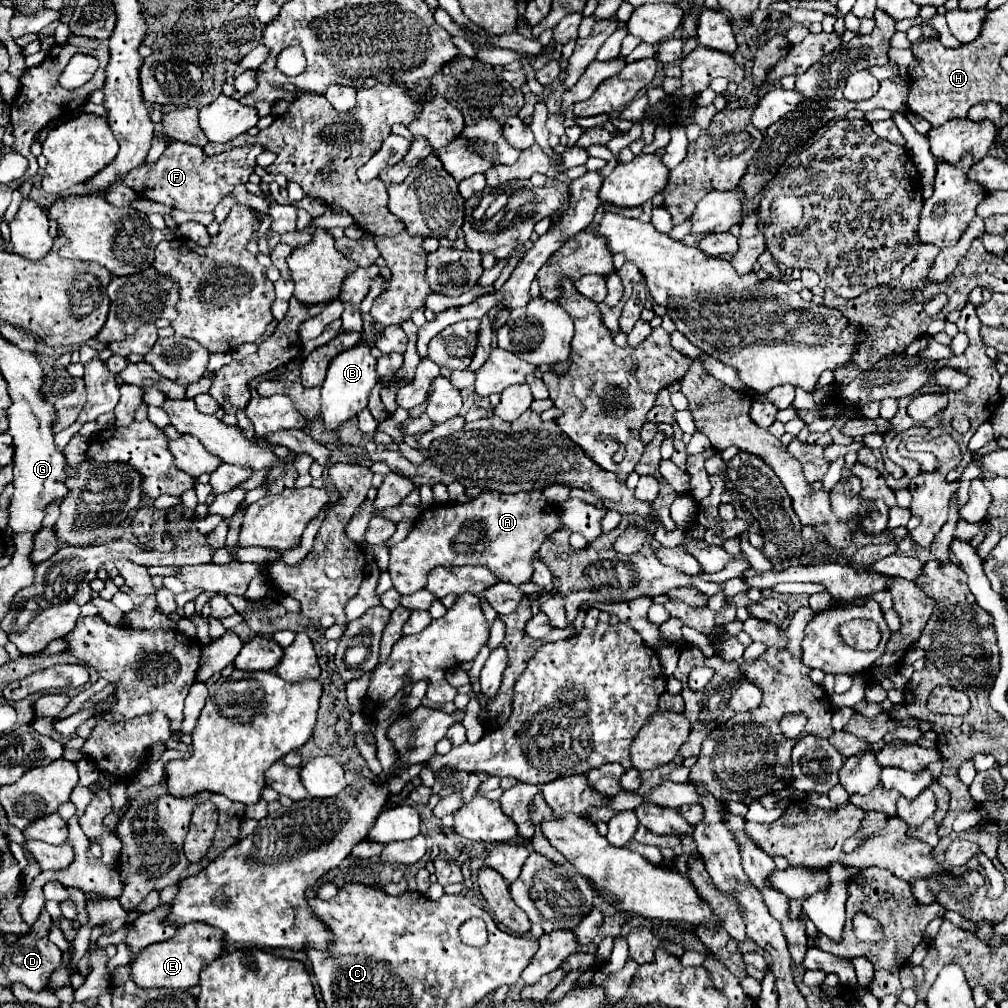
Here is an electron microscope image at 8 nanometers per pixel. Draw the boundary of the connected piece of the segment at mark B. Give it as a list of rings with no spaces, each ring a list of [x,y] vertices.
[[[364,321],[364,329],[362,329],[362,339],[360,343],[356,343],[354,347],[338,353],[326,371],[326,379],[322,385],[322,421],[326,425],[328,431],[334,431],[340,423],[348,421],[348,417],[358,415],[366,405],[368,405],[368,395],[372,391],[372,387],[378,381],[378,373],[376,373],[376,359],[370,355],[370,343],[376,343],[380,337],[382,329],[378,327],[378,323],[374,321]]]

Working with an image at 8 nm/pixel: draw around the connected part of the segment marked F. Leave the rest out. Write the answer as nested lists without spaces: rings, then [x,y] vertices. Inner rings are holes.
[[[172,141],[156,163],[142,163],[132,173],[128,171],[118,181],[136,191],[139,197],[146,197],[168,207],[184,211],[214,211],[218,201],[232,193],[234,185],[246,183],[256,167],[256,157],[262,153],[260,145],[234,147],[220,155],[206,155],[202,147]]]

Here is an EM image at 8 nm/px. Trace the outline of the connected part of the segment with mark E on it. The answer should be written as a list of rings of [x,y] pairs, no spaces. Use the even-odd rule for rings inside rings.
[[[186,923],[180,927],[174,937],[162,943],[148,945],[132,961],[132,981],[140,987],[172,987],[172,989],[190,989],[198,985],[200,971],[212,959],[220,957],[226,949],[226,939],[220,929],[208,923]]]

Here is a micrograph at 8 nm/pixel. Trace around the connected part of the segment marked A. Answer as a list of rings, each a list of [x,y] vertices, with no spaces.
[[[484,491],[468,503],[434,505],[420,515],[418,523],[402,543],[390,547],[390,577],[400,595],[424,589],[430,571],[436,567],[484,565],[502,581],[528,583],[534,573],[534,555],[562,525],[558,507],[550,505],[542,491],[514,495]]]

